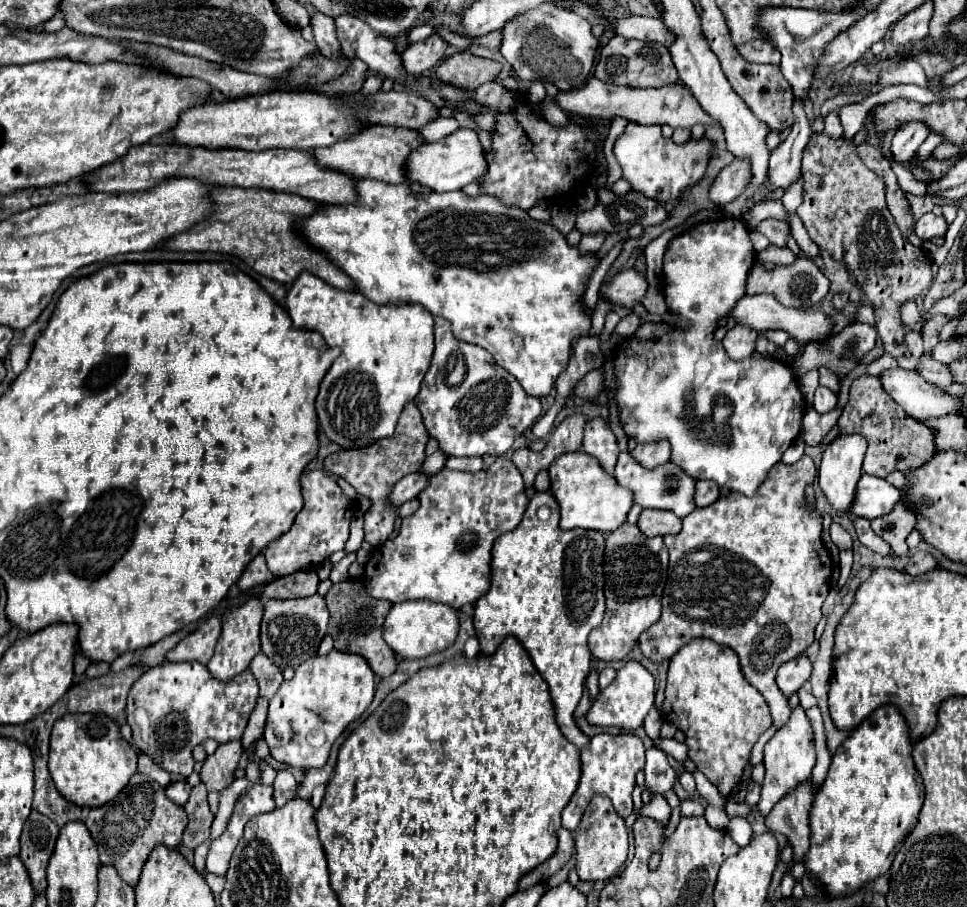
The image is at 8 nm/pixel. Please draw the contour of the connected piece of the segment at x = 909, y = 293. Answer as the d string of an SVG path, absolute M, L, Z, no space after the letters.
M812 134L808 146L804 148L802 174L804 174L804 202L796 210L796 214L800 216L814 244L820 250L826 250L834 260L844 262L844 266L856 276L856 282L864 298L874 308L874 316L876 316L874 328L884 346L884 352L892 354L894 358L904 358L906 356L906 342L904 342L906 330L904 330L900 310L908 300L916 300L920 294L924 294L932 282L934 264L930 260L928 250L916 248L902 238L902 232L896 220L888 216L886 184L882 182L882 178L878 178L874 172L870 172L862 164L850 140L830 138L824 134Z

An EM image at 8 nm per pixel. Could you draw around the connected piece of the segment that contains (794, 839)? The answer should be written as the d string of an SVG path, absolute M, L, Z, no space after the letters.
M806 780L798 790L790 790L778 806L766 816L766 826L772 832L782 832L794 850L794 860L802 860L808 852L808 836L810 836L810 808L814 802L814 784Z

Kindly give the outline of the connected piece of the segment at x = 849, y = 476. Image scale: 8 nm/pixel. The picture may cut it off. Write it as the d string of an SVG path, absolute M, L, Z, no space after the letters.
M852 434L846 438L836 438L824 450L824 458L822 458L822 464L818 470L818 484L838 514L850 512L850 506L854 504L854 490L856 490L856 484L862 476L860 466L862 466L864 454L866 454L866 440L858 434Z

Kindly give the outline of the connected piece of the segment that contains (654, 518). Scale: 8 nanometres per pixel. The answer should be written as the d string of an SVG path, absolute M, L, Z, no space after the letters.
M642 510L638 528L646 536L666 536L666 534L678 534L682 522L678 516L674 516L668 510Z

